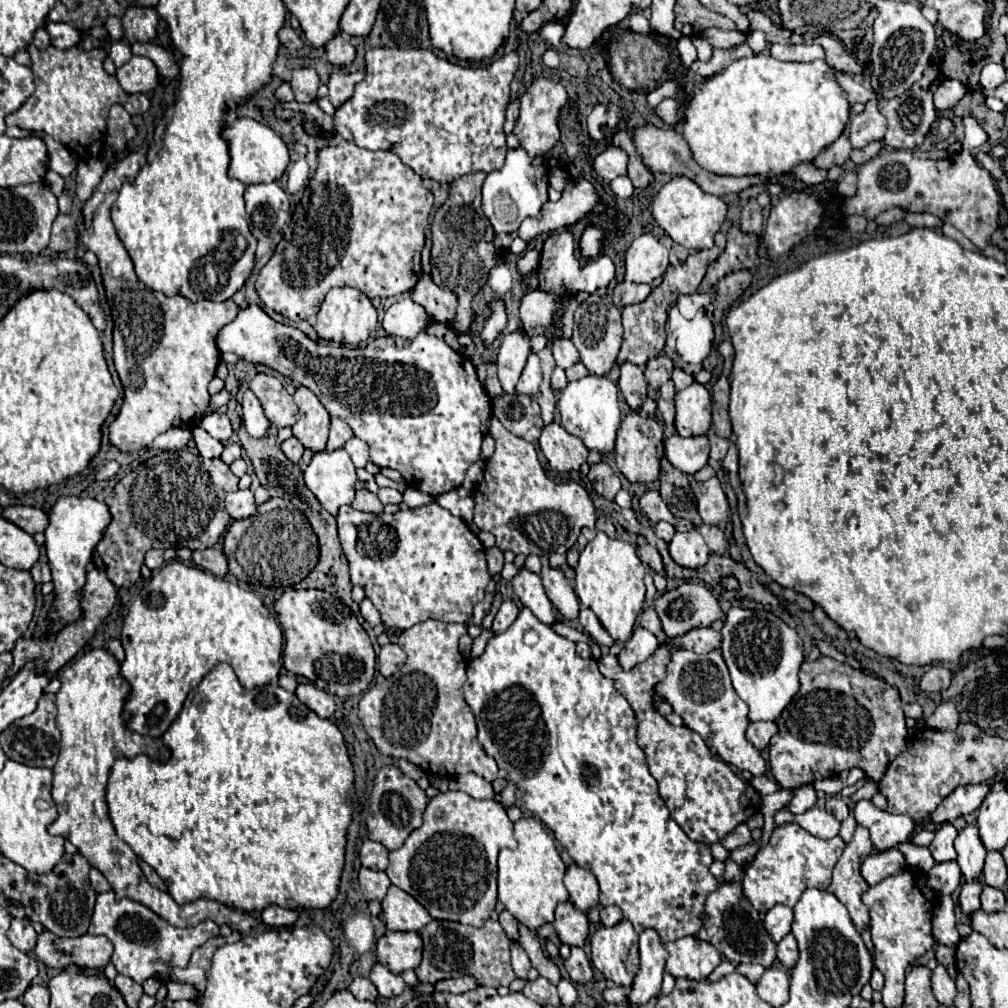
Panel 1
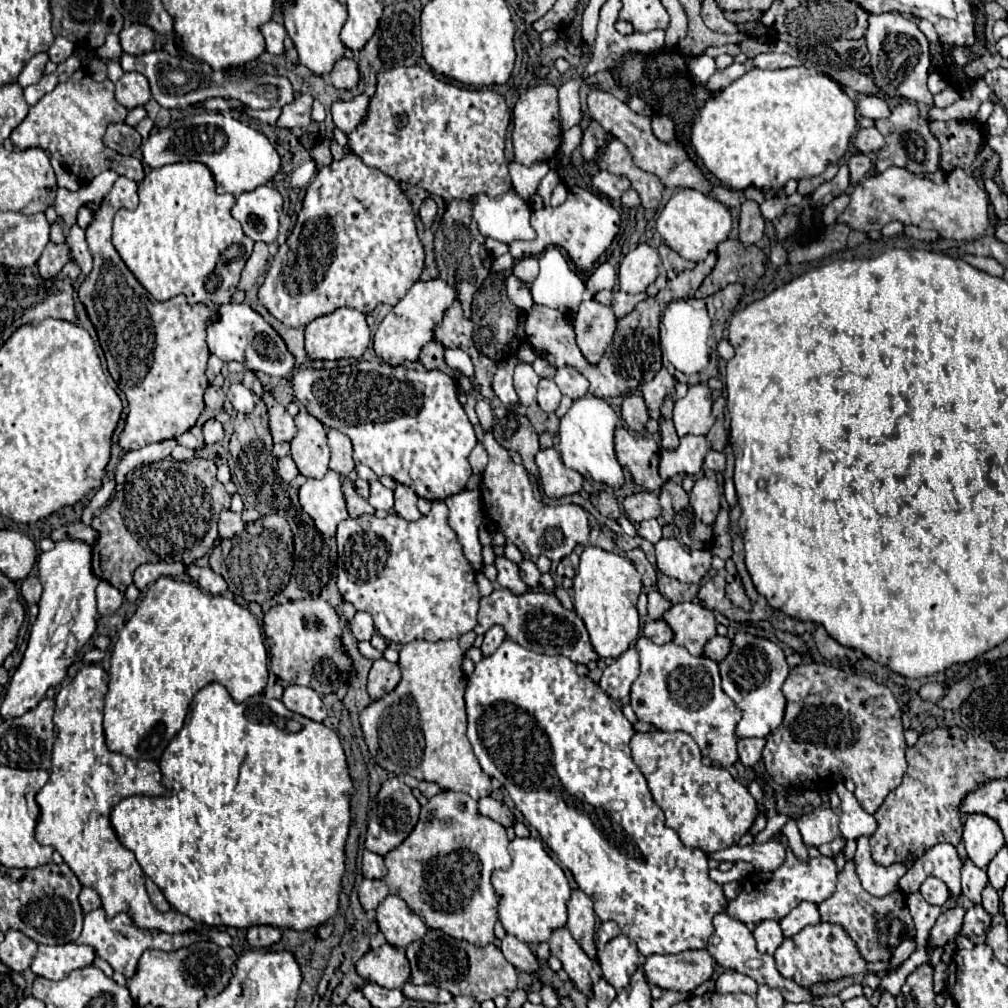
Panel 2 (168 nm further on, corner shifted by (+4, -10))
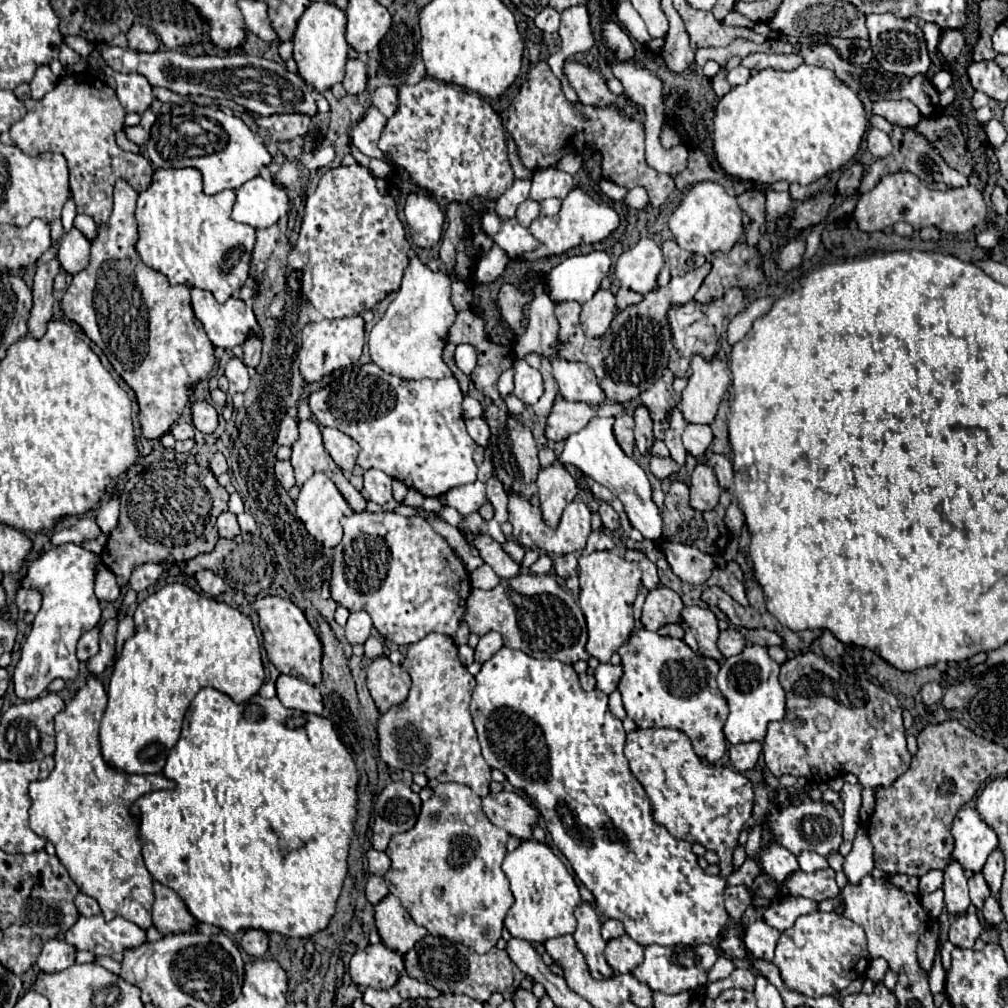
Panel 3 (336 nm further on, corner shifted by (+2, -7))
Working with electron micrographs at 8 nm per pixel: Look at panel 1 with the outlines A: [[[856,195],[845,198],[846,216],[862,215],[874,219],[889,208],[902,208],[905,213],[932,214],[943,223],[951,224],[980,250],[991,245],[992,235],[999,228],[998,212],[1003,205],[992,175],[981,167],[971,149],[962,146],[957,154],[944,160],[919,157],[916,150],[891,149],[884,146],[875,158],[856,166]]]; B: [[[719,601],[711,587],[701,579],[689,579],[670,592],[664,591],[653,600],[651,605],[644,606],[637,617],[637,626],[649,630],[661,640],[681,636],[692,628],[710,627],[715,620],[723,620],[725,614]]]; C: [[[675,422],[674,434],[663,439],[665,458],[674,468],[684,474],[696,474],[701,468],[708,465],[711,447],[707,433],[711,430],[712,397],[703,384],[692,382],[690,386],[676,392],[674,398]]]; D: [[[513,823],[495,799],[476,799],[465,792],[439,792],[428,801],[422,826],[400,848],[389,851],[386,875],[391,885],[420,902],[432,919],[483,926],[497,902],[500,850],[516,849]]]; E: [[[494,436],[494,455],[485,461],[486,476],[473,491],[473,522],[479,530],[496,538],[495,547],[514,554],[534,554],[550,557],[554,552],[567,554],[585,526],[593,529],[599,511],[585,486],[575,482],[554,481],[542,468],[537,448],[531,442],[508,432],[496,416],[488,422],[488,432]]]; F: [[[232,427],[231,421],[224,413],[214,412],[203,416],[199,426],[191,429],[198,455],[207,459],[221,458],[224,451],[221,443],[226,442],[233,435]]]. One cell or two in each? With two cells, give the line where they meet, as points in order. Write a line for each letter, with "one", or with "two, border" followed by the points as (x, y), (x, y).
A: one
B: two, border (651, 604), (659, 619), (661, 631), (666, 637)
C: two, border (674, 432), (684, 437), (706, 435)
D: one
E: one
F: two, border (198, 427), (201, 427), (221, 442)

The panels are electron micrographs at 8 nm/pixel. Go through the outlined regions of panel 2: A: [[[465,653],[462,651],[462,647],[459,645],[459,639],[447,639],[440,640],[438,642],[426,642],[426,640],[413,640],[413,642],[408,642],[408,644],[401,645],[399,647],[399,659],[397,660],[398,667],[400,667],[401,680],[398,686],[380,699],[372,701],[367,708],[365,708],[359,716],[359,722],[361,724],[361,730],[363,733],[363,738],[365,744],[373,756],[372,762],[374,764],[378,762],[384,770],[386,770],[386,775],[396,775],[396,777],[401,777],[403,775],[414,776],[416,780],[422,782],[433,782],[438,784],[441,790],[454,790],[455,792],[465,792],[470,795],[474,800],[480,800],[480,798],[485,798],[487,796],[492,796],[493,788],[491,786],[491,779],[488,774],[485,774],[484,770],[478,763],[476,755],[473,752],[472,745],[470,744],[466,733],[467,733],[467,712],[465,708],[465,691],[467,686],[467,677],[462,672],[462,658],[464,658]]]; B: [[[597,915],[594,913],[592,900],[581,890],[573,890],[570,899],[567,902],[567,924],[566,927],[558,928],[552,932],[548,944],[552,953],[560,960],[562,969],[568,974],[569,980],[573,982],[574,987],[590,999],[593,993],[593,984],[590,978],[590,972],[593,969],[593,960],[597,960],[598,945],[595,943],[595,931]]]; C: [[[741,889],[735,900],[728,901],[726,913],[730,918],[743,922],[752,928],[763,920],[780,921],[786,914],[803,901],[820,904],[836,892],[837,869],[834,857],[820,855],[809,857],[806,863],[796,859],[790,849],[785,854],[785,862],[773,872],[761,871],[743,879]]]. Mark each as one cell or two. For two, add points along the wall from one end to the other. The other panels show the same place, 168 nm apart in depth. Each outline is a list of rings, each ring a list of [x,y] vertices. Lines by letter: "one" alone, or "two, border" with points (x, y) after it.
A: one
B: two, border (566, 926), (566, 929), (579, 947), (593, 959)
C: one

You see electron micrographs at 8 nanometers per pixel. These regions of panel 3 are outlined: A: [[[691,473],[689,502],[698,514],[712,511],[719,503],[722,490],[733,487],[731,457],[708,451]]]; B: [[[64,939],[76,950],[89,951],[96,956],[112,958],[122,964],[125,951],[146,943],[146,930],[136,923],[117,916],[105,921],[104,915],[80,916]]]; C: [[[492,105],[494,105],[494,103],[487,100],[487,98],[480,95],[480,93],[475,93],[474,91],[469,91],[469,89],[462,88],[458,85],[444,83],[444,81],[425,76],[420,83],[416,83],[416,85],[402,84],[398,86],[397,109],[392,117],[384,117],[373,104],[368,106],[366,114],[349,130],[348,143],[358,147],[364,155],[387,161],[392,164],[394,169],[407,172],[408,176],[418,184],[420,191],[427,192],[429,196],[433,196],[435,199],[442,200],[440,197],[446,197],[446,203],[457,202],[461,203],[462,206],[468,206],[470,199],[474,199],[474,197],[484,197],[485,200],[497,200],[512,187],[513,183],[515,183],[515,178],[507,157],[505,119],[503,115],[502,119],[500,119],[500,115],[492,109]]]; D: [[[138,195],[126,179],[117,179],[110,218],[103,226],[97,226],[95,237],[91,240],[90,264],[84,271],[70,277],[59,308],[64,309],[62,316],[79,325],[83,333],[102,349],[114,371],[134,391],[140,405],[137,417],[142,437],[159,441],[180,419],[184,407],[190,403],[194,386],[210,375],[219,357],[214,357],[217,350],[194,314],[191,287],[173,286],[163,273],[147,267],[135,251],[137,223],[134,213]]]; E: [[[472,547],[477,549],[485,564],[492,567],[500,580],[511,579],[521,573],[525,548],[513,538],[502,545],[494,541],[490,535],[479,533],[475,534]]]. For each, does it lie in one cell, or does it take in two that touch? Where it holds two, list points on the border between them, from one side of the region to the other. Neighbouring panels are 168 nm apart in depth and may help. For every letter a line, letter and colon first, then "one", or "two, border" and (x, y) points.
A: two, border (705, 460), (713, 469), (719, 486), (722, 489)
B: one
C: two, border (387, 118), (378, 136), (377, 146), (389, 161)
D: one
E: two, border (502, 545), (510, 555), (520, 565)

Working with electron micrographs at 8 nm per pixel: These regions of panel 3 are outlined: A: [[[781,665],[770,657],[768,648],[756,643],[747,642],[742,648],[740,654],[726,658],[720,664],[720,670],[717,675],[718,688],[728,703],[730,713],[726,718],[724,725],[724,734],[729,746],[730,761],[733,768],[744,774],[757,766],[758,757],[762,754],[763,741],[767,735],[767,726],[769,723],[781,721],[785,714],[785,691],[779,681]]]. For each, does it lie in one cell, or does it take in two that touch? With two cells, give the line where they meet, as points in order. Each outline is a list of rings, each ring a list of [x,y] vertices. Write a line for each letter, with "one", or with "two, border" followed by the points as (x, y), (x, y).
A: two, border (762, 742), (759, 740), (749, 740), (730, 745)

